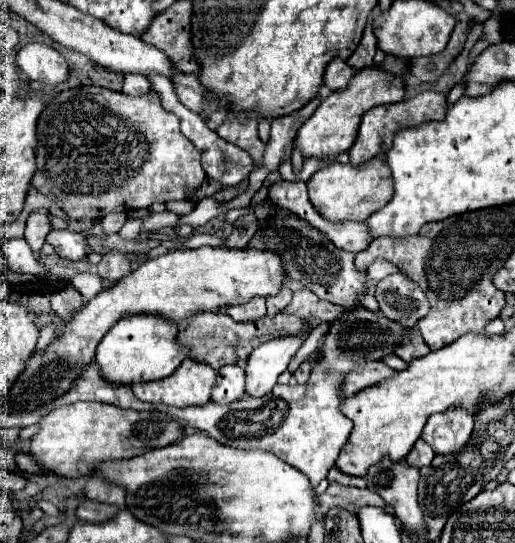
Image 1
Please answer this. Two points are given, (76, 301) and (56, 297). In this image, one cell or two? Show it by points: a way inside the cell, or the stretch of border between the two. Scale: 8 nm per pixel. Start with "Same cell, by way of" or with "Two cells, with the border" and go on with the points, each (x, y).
Same cell, by way of (66, 304)

